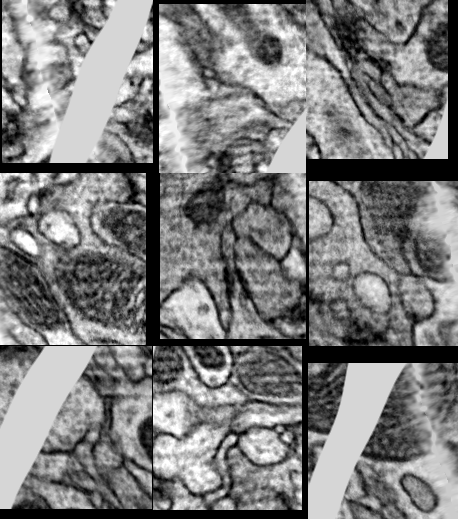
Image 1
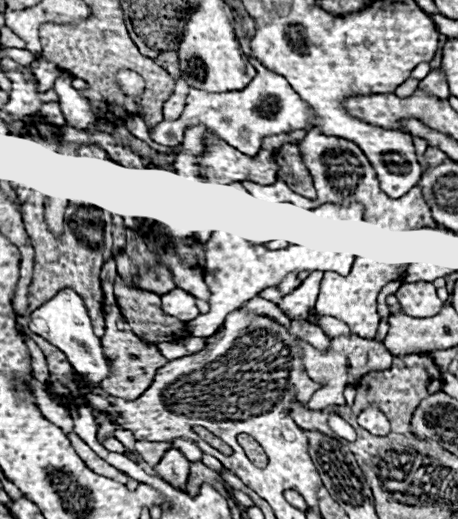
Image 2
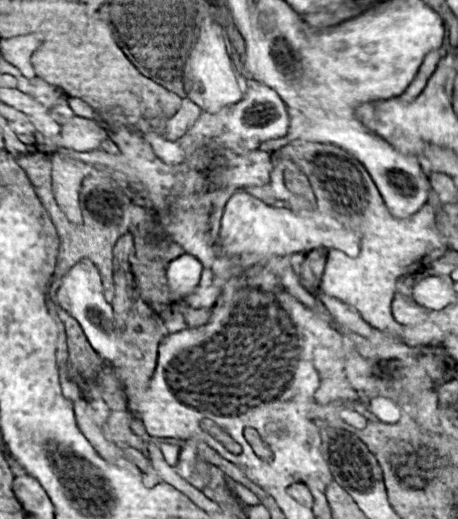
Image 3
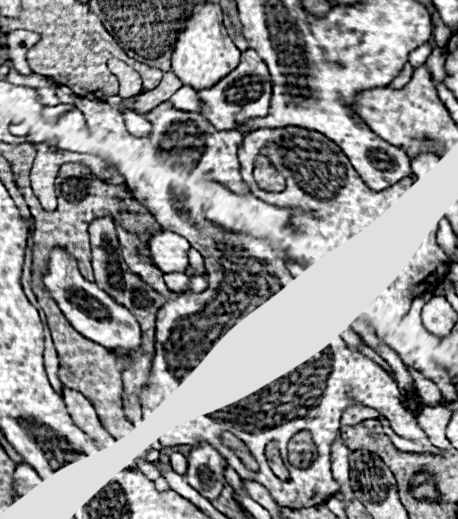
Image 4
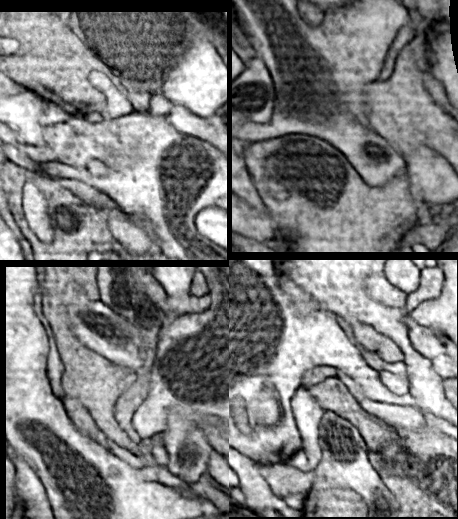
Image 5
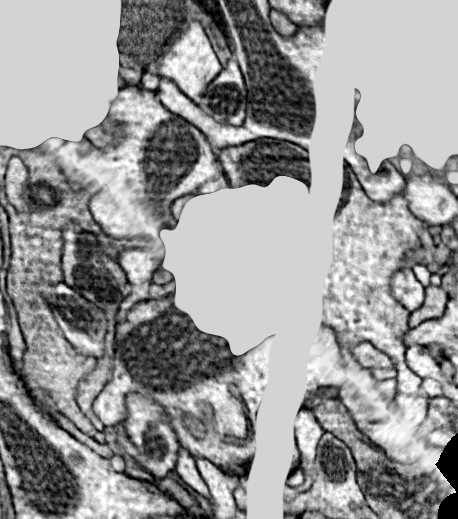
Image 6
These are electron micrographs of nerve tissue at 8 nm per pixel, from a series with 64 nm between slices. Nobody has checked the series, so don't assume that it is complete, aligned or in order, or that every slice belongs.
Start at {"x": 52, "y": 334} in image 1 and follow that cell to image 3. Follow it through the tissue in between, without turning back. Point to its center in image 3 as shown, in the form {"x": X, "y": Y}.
{"x": 356, "y": 469}

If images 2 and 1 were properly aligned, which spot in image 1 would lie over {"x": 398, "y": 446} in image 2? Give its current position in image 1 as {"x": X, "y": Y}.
{"x": 87, "y": 257}

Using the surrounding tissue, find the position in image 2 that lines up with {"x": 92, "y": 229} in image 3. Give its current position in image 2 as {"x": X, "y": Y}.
{"x": 76, "y": 256}

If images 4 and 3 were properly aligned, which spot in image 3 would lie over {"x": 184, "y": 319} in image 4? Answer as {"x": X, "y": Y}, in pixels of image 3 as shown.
{"x": 186, "y": 348}

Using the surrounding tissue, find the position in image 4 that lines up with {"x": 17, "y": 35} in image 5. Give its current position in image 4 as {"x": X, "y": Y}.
{"x": 39, "y": 28}

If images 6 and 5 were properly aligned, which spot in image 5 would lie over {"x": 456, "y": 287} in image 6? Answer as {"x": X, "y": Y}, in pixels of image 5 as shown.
{"x": 452, "y": 266}

